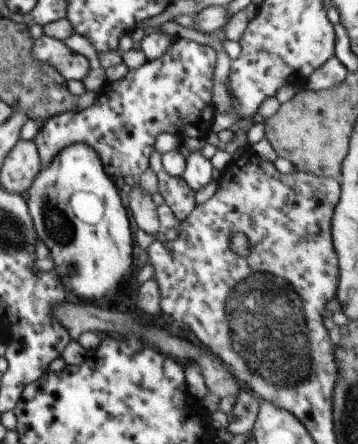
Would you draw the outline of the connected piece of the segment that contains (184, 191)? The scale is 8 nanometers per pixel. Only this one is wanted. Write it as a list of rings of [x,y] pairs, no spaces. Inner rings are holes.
[[[164,170],[156,175],[158,192],[162,194],[165,204],[172,209],[180,223],[183,222],[196,207],[195,191],[182,176],[173,176]]]

